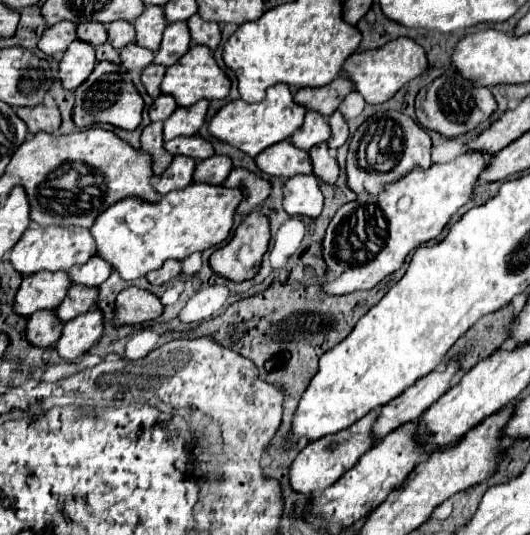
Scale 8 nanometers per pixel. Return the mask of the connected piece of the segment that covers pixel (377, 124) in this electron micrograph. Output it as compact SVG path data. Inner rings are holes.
M378 111L350 137L346 155L346 187L360 193L380 193L384 183L394 183L416 167L430 167L430 135L414 119L400 111Z

